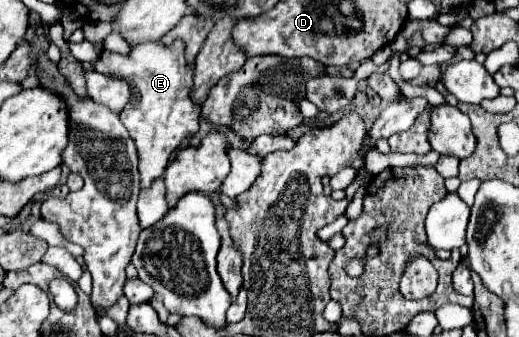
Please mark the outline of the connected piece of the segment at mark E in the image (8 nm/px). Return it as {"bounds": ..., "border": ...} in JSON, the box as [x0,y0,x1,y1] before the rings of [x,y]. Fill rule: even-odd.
{"bounds":[96,41,200,189],"border":[[[156,41],[132,47],[130,55],[118,55],[104,49],[96,61],[96,71],[122,75],[140,91],[140,103],[128,105],[120,113],[120,119],[136,143],[140,159],[140,187],[148,189],[158,177],[164,175],[170,155],[182,145],[182,141],[198,131],[200,105],[192,103],[190,99],[194,69],[188,67],[184,59],[184,47],[180,47],[180,43],[164,47],[160,41]]]}

